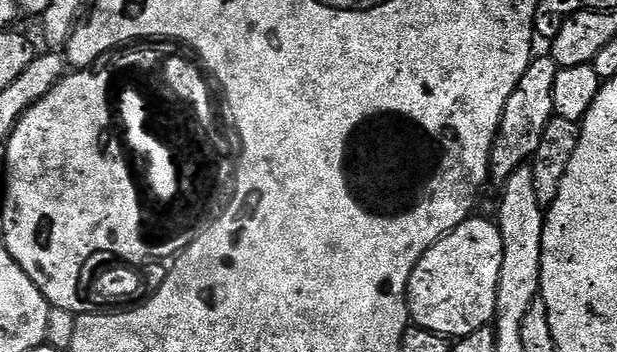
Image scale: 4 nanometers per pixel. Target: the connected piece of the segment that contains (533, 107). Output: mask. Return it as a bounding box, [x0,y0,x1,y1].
[489,54,558,182]

